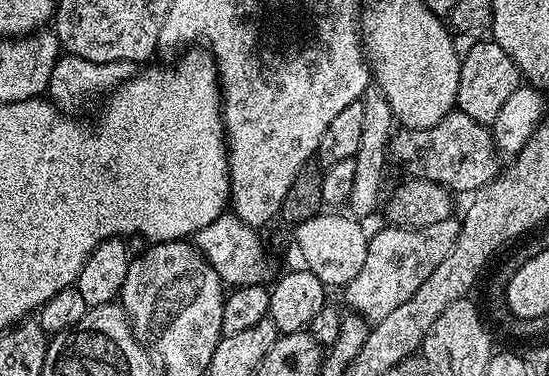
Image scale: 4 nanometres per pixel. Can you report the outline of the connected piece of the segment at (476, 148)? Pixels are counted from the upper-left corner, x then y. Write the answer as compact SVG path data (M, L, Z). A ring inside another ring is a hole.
M453 109L444 119L437 121L437 125L433 125L429 129L396 130L390 139L389 155L394 162L396 159L408 171L406 173L408 176L433 181L455 193L480 191L484 185L493 182L501 170L501 156L495 150L495 142L490 130L484 124L473 121L473 117L469 117L458 109Z

